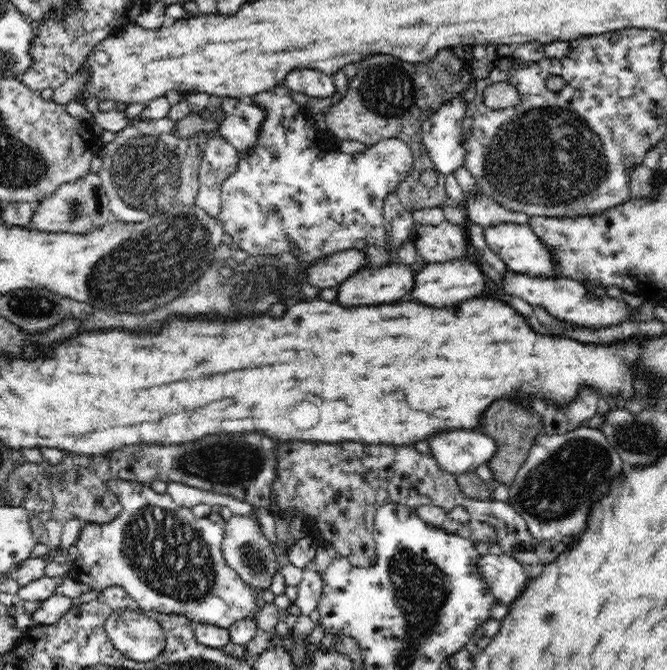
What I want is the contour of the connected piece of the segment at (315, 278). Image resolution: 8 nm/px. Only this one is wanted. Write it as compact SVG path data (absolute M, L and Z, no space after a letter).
M351 248L318 260L306 270L306 274L314 287L334 288L368 267L366 260L368 257L362 251Z

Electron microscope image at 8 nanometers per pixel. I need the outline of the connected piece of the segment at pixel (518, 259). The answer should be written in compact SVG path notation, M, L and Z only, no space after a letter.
M502 223L484 227L486 246L494 250L505 262L509 271L530 277L558 277L557 264L550 255L550 248L542 241L541 236L534 233L528 224Z

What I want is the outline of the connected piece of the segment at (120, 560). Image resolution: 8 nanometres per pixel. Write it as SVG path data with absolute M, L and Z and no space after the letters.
M114 478L108 482L108 489L120 501L122 511L112 522L84 524L76 544L78 559L71 564L68 576L97 591L122 587L145 612L183 614L194 624L230 629L247 616L256 616L258 610L251 590L224 559L222 540L226 524L219 512L196 518L190 508L177 506L170 494L158 494L150 485L138 481Z

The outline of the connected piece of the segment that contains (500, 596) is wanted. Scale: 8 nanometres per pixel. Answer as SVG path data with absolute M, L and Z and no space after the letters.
M508 555L481 556L478 568L498 603L513 604L528 584L522 564Z

